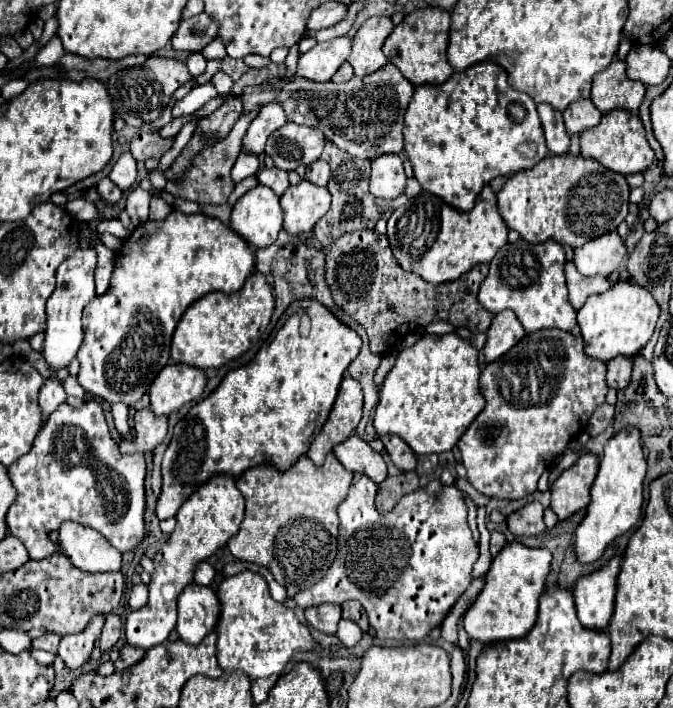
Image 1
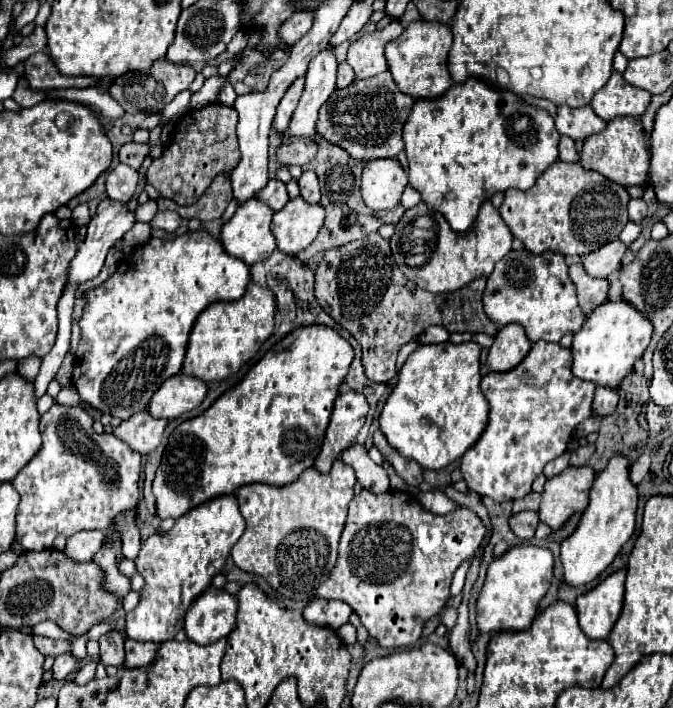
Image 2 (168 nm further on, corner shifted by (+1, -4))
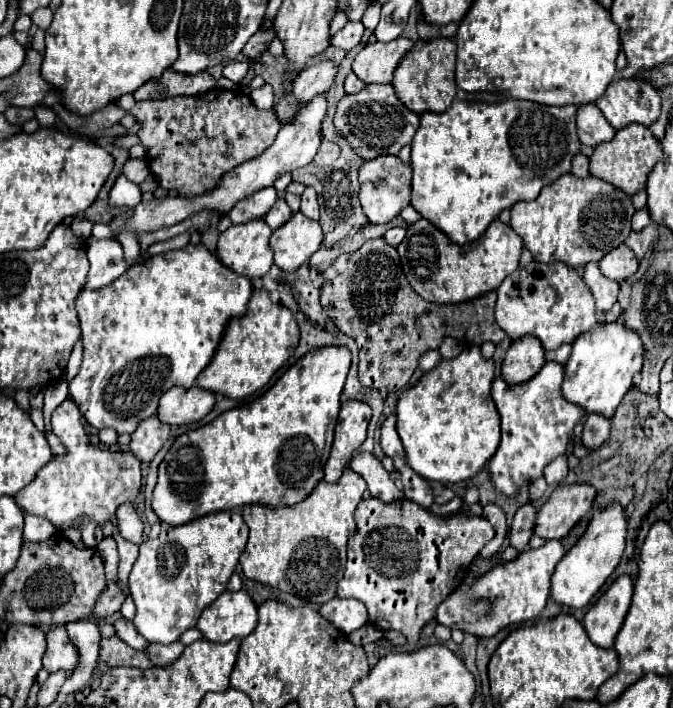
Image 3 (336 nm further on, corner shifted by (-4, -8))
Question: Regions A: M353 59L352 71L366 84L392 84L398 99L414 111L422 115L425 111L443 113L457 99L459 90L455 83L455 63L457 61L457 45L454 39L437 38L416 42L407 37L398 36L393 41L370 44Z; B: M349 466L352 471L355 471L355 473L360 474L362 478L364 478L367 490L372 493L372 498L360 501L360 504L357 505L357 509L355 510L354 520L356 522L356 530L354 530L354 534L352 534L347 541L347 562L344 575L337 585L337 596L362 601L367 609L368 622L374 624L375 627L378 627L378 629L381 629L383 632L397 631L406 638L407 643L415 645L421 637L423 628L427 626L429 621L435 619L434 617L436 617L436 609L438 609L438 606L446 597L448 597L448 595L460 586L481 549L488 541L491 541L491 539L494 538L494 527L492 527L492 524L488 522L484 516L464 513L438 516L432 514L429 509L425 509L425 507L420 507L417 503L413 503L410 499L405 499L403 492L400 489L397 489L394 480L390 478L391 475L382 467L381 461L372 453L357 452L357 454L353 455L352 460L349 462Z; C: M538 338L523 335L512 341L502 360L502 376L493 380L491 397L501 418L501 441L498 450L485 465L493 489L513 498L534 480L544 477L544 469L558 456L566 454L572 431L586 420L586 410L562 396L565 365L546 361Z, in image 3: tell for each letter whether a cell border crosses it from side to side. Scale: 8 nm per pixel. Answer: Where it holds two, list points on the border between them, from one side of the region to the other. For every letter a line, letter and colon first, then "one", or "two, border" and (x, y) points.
A: two, border (414, 42), (395, 66), (391, 83)
B: two, border (372, 498), (378, 498), (384, 502), (403, 498)
C: two, border (545, 360), (537, 372), (522, 382), (511, 384), (501, 378)

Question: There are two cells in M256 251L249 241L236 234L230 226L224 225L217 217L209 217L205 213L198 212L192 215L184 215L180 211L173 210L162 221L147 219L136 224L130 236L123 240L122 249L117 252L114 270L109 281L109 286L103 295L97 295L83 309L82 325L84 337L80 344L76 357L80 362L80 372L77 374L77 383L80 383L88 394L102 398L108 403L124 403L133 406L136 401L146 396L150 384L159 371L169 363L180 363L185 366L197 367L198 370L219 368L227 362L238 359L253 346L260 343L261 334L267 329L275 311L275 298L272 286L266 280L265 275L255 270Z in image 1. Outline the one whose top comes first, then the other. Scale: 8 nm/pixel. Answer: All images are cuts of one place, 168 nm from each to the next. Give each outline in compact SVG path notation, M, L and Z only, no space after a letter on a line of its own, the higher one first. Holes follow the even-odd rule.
M173 210L162 221L153 221L147 219L145 222L136 224L134 231L130 236L123 240L122 249L117 252L115 258L114 270L109 281L109 286L103 295L97 295L90 301L83 309L82 325L84 330L84 337L82 344L80 344L76 357L80 362L80 372L77 374L77 383L80 383L88 394L102 398L108 403L124 403L129 406L133 406L136 401L146 396L150 384L153 383L154 378L158 375L159 371L164 368L170 361L170 344L180 318L184 311L188 309L190 304L194 304L195 301L200 299L203 295L211 292L223 292L223 293L236 293L240 291L244 282L253 271L255 271L256 251L253 245L250 245L249 241L236 234L230 226L224 225L217 217L209 217L205 213L198 212L192 213L192 215L184 215L180 211Z
M253 271L236 293L211 292L190 304L178 322L170 344L170 361L185 366L197 367L198 370L219 368L227 362L238 359L253 346L260 343L261 334L267 329L275 311L275 298L272 286L260 271Z

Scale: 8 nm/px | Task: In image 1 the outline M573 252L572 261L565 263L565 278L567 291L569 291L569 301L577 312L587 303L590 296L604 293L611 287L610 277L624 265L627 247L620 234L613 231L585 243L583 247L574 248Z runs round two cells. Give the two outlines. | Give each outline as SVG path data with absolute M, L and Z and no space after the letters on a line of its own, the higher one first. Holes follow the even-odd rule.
M617 231L601 235L583 247L574 248L577 271L585 277L611 277L624 265L627 247Z
M572 261L565 263L565 278L569 301L576 312L587 303L590 296L604 293L612 284L610 277L600 275L585 277L577 271Z

